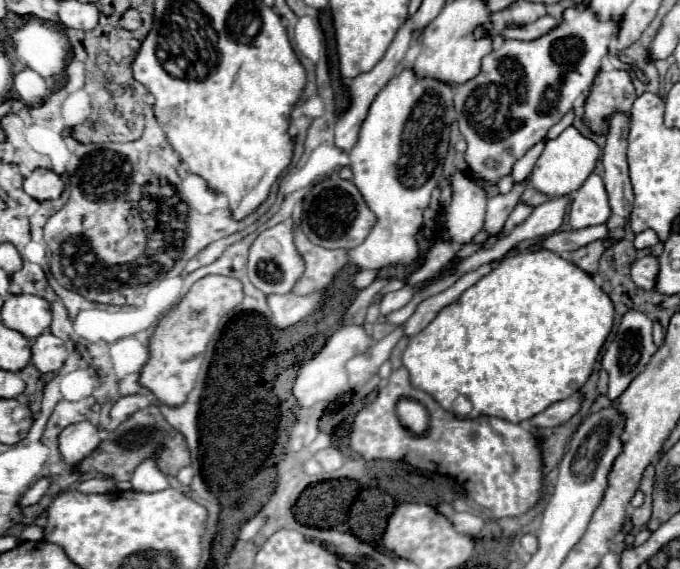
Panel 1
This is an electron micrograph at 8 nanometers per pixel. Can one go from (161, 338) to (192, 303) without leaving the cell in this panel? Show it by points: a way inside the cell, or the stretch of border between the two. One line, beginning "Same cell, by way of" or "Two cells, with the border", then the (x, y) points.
Same cell, by way of (185, 305)

